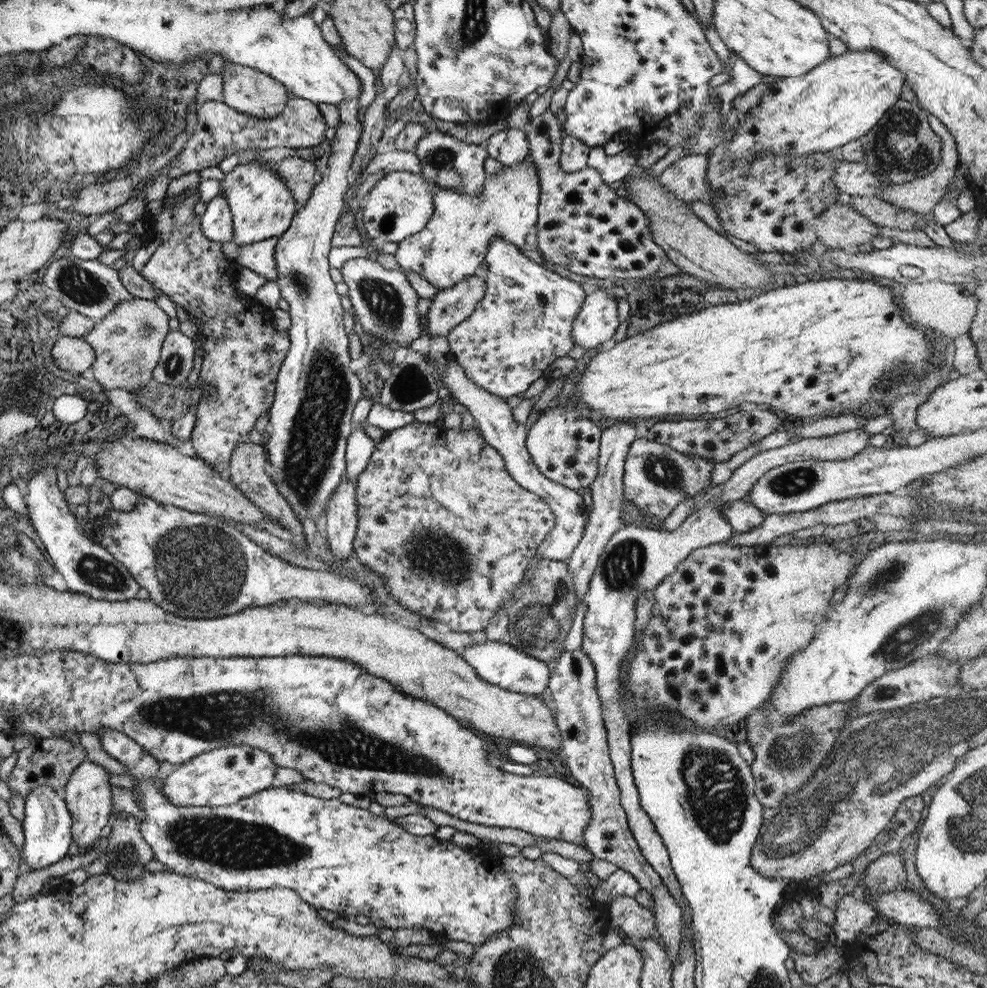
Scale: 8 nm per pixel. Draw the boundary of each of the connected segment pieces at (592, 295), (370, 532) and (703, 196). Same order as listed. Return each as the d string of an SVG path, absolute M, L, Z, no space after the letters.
M586 289L583 304L572 322L571 340L581 348L600 348L611 343L617 328L617 306L612 291Z
M440 420L432 425L410 422L401 428L385 433L381 442L374 443L374 450L370 454L365 469L357 476L356 487L356 533L352 540L352 552L355 552L361 564L370 568L381 582L385 582L389 594L401 606L411 612L416 612L423 622L437 620L447 624L453 632L477 632L484 630L489 618L499 607L509 606L511 598L515 596L519 582L529 566L530 559L537 550L540 542L553 528L555 517L551 507L540 497L519 486L515 479L504 469L501 455L482 440L482 436L475 430L446 428Z
M685 155L669 164L658 176L662 187L671 191L677 200L691 204L701 201L711 206L714 190L706 182L707 155Z

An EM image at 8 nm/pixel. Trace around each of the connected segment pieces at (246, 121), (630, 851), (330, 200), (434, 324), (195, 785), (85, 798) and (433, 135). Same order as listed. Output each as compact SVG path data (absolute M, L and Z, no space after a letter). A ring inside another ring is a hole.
M297 97L288 99L275 118L267 119L251 118L229 108L222 102L207 101L197 109L197 125L191 137L185 142L181 152L162 169L167 170L167 176L171 180L188 172L203 170L203 168L216 170L222 158L239 150L260 148L265 151L275 146L285 146L285 148L293 148L301 152L325 140L323 131L326 128L317 105Z
M580 647L573 651L562 651L555 667L548 677L548 688L551 691L553 720L560 732L559 750L562 752L569 774L577 781L588 798L590 817L583 828L582 839L586 849L595 857L615 864L618 869L628 872L637 880L653 899L655 926L662 936L667 958L672 966L678 959L680 943L681 909L668 893L661 877L649 866L639 852L637 843L632 837L626 822L626 814L621 808L620 792L614 779L614 772L609 758L606 732L601 719L601 704L595 689L593 665Z
M357 97L345 99L336 104L339 120L334 137L329 142L330 153L321 180L313 185L307 203L294 213L289 228L278 237L273 249L280 298L288 304L286 311L289 314L290 325L286 334L289 347L276 374L274 399L267 412L269 421L265 429L263 448L266 461L275 468L275 475L271 477L273 484L277 484L279 494L288 502L296 519L301 523L307 522L308 519L316 522L321 510L325 510L329 497L344 476L344 452L353 425L350 416L355 403L362 398L357 374L347 367L350 358L347 352L347 336L341 321L343 309L339 304L339 295L335 293L335 282L330 277L328 266L330 241L343 208L343 196L352 180L350 164L362 131L362 123L357 121L357 108L359 108L357 99Z
M476 273L456 282L451 288L438 291L422 315L426 336L446 337L449 331L467 318L484 297L486 284L482 274Z
M244 744L209 750L182 762L162 785L162 795L175 806L227 806L271 786L277 766L271 757L259 749Z
M81 761L70 774L64 786L63 798L71 820L72 842L79 846L80 851L100 842L104 830L110 823L113 814L109 791L109 773L99 763Z
M425 131L416 142L414 155L420 164L420 174L427 182L434 182L438 186L452 188L464 194L480 194L486 179L483 171L483 160L487 157L487 151L480 145L465 143L457 138L446 135L441 131Z

